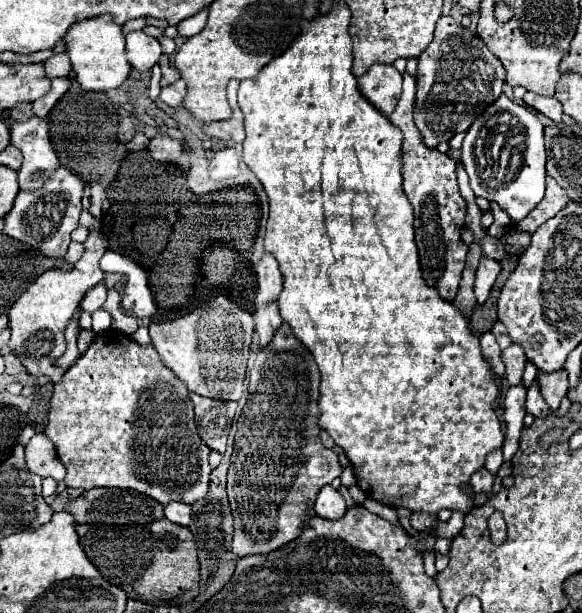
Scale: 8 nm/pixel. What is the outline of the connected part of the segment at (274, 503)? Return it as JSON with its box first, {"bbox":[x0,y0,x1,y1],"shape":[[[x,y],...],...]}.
{"bbox":[227,324,341,556],"shape":[[[283,324],[279,328],[279,334],[275,334],[275,342],[271,342],[271,346],[267,346],[267,350],[261,350],[255,358],[255,364],[249,372],[249,400],[243,406],[237,422],[231,466],[227,474],[227,496],[235,518],[235,538],[231,550],[237,556],[267,554],[295,540],[303,532],[303,526],[307,526],[307,518],[313,514],[313,500],[319,488],[331,484],[331,480],[341,474],[337,454],[333,450],[327,450],[319,438],[321,428],[317,424],[317,398],[319,370],[311,354],[303,350],[303,344],[299,344],[289,326]]]}

